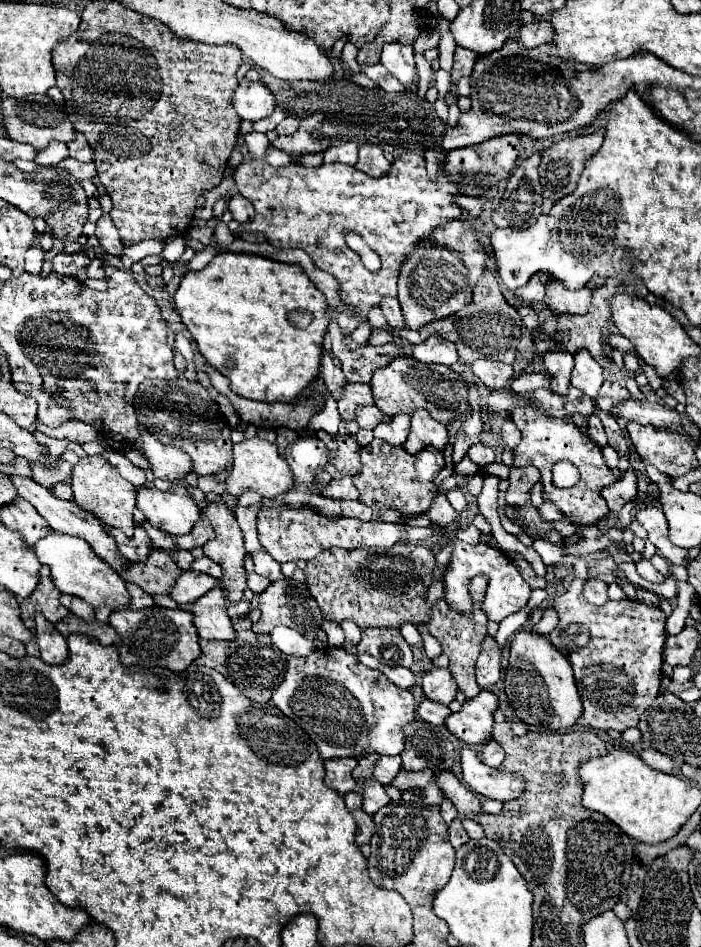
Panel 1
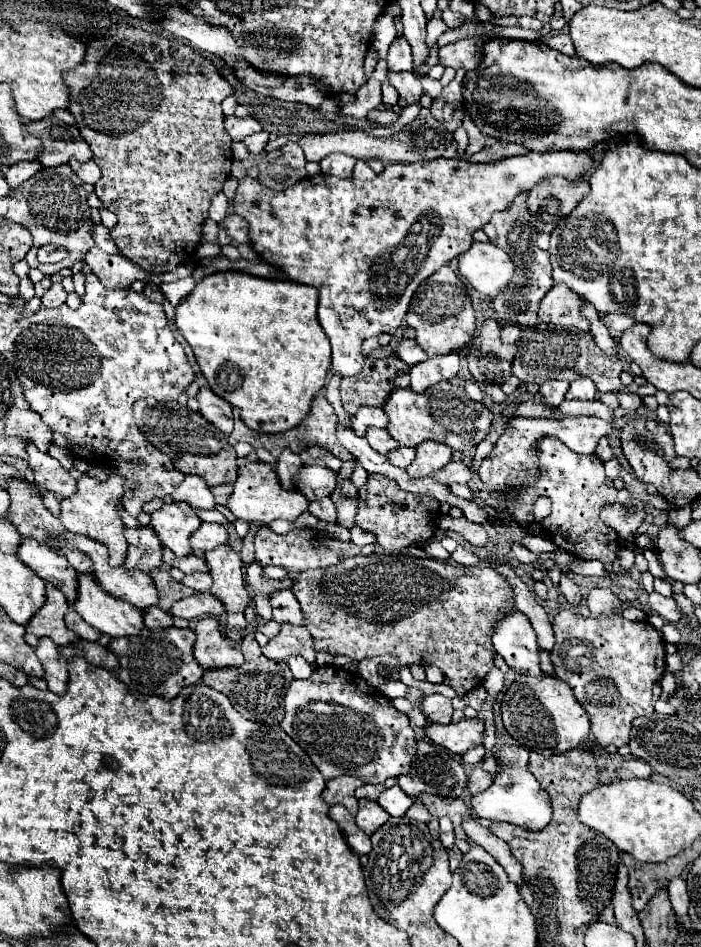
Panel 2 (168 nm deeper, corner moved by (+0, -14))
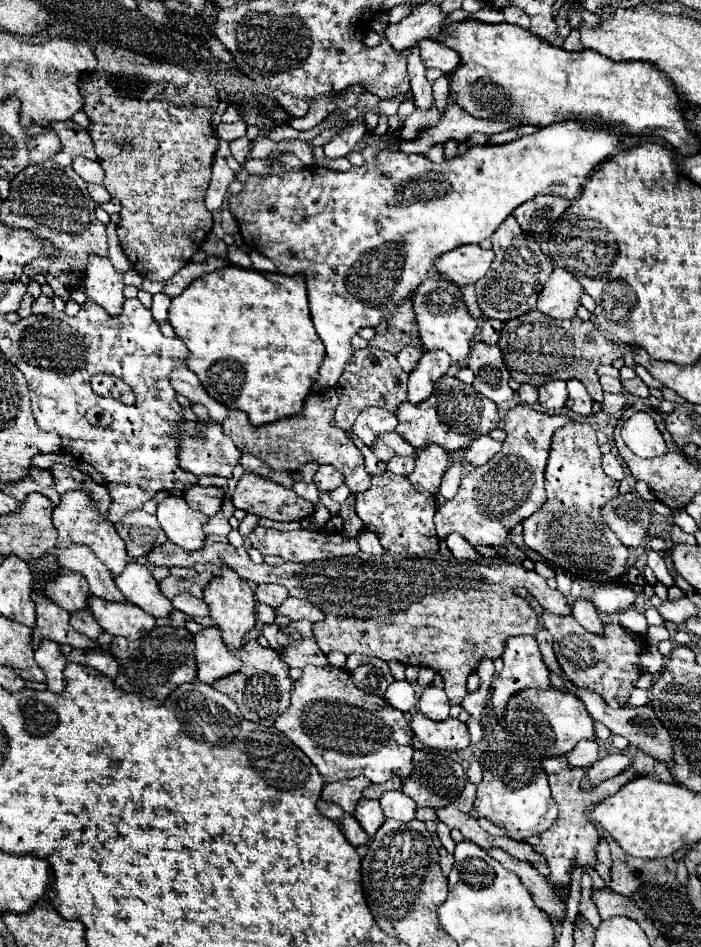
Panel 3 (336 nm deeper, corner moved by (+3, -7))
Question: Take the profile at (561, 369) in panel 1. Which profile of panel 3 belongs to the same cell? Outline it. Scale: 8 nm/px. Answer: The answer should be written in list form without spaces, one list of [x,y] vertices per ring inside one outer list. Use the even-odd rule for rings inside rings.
[[[564,381],[546,383],[544,387],[538,387],[538,393],[540,393],[538,403],[544,407],[546,413],[560,413],[564,409],[566,397],[568,397]]]

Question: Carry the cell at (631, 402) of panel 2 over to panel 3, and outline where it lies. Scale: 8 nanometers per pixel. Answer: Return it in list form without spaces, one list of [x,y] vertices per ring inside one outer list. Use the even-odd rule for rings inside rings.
[[[634,377],[631,380],[625,380],[622,382],[623,389],[626,389],[628,393],[636,395],[636,397],[648,397],[648,387],[644,385],[644,381],[640,377]]]

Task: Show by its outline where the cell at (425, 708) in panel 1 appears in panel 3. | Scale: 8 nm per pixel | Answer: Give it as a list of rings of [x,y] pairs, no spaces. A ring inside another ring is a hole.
[[[394,681],[386,691],[386,701],[400,711],[410,711],[416,705],[414,687],[408,681]]]

